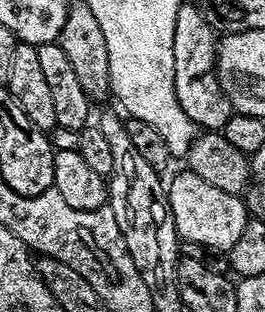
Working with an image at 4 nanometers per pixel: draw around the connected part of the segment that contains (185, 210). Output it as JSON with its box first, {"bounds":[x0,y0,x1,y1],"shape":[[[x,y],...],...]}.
{"bounds":[167,169,247,253],"shape":[[[182,169],[173,180],[168,180],[167,190],[175,229],[184,242],[186,239],[197,247],[214,247],[225,253],[239,241],[239,233],[243,233],[247,222],[247,203],[241,195],[223,193],[223,189],[215,189],[215,185],[188,169]]]}

